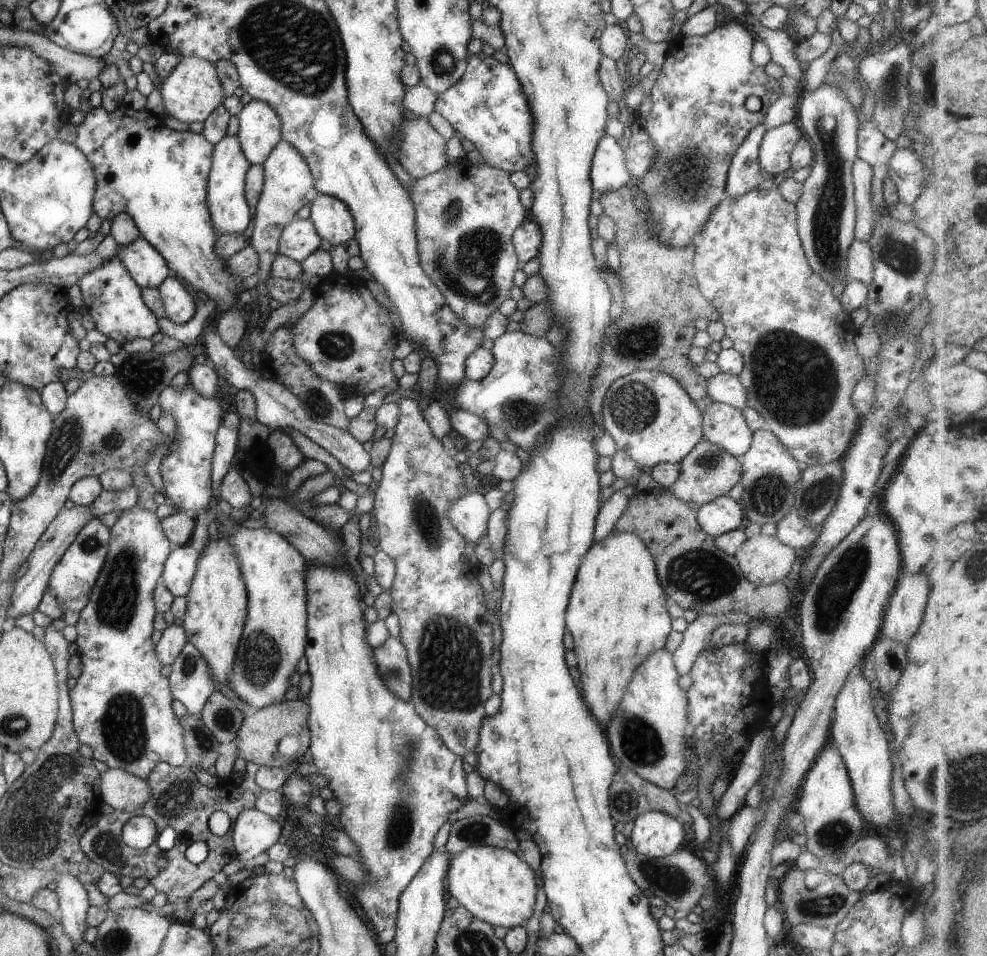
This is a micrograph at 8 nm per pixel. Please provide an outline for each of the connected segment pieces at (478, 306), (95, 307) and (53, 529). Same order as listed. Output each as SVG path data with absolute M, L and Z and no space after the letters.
M465 157L456 160L454 164L446 164L444 168L429 176L416 179L413 187L408 190L415 212L416 240L420 266L426 276L432 280L432 283L438 286L446 303L454 310L456 316L458 316L464 324L468 324L468 326L476 326L477 328L484 329L484 324L486 324L488 316L490 316L492 312L499 310L499 306L502 302L510 298L512 287L515 286L513 282L514 274L516 274L516 271L521 267L518 258L516 258L514 246L512 246L512 236L514 235L514 230L526 220L526 210L520 203L518 188L512 184L510 176L511 175L508 172L490 167L486 162L473 164Z
M118 255L106 260L98 268L86 272L77 284L84 296L88 312L94 318L95 330L108 339L125 345L136 338L150 339L159 332L158 319L142 300L140 286L133 282L132 276L120 262Z
M76 505L68 510L63 508L56 518L50 522L46 533L39 539L35 551L31 554L32 558L28 560L28 570L22 578L14 582L12 598L10 598L10 608L8 608L8 612L6 612L6 618L17 620L19 617L33 614L37 610L43 595L47 591L50 572L52 572L54 566L60 561L62 554L72 545L72 542L74 542L76 536L78 536L78 532L80 532L92 518L96 518L96 514L92 514L90 505Z

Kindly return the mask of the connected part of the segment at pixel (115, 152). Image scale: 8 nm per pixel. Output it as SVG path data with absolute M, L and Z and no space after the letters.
M120 102L117 110L108 112L103 107L93 108L86 118L76 126L78 136L74 146L82 150L82 154L92 164L96 178L93 210L102 221L113 222L121 213L129 215L143 237L164 259L169 270L188 282L194 289L206 293L216 302L216 310L225 312L239 299L245 299L251 309L257 305L251 303L248 291L237 295L241 280L236 280L228 270L226 261L216 256L214 244L217 236L212 227L210 212L206 204L207 183L212 166L214 145L210 144L202 134L191 131L176 132L164 124L164 120L154 116L148 110L133 110L130 104Z

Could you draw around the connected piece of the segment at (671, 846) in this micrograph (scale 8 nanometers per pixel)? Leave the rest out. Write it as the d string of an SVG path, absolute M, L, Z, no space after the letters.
M648 811L633 820L629 845L649 858L668 857L683 846L684 826L676 817Z

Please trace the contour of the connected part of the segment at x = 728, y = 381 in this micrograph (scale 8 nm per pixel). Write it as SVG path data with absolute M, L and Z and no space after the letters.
M721 372L712 378L706 379L708 382L707 401L718 402L734 406L740 410L747 408L746 388L742 386L738 375Z

